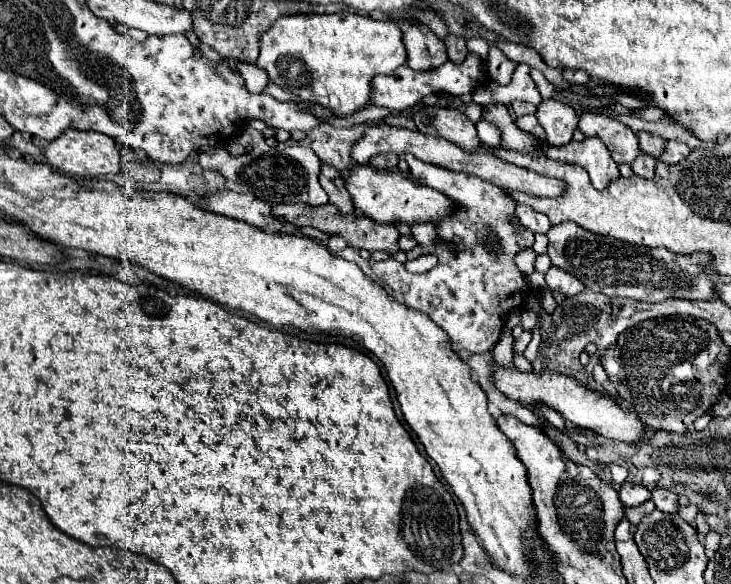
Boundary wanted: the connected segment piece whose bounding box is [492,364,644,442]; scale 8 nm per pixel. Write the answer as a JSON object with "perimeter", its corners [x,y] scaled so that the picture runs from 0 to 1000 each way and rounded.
{"perimeter":[[[679,623],[673,627],[673,634],[676,634],[679,664],[706,688],[717,688],[717,692],[744,688],[747,695],[763,702],[782,726],[788,726],[793,733],[813,736],[829,750],[840,750],[840,753],[851,753],[851,757],[867,757],[867,753],[876,753],[881,747],[881,726],[862,702],[854,702],[845,688],[832,685],[829,678],[802,664],[799,658],[793,658],[791,651],[785,651],[780,644],[761,640],[761,637],[741,637],[741,640],[711,637],[703,627],[687,630]]]}

